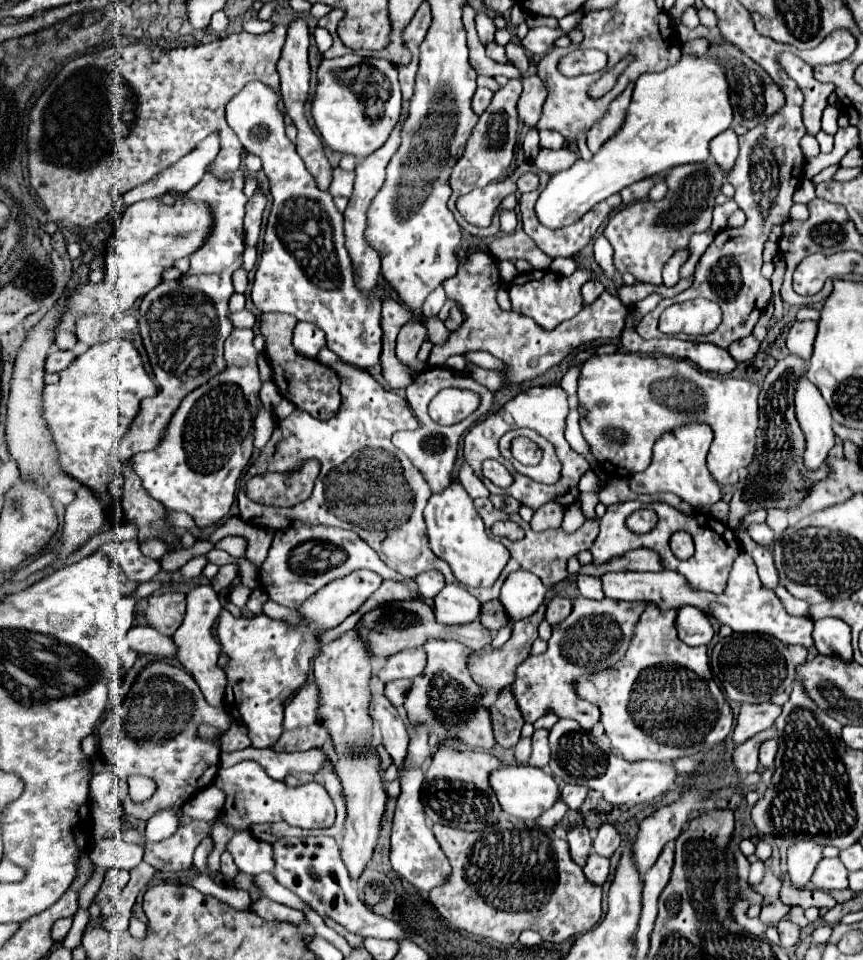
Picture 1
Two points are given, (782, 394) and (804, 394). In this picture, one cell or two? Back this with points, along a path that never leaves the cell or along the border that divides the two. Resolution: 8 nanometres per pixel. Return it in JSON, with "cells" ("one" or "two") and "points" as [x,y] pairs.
{"cells":"two","points":[[805,374],[796,377],[794,391],[796,417],[807,443],[804,453],[805,466],[809,470],[816,470],[826,461]]}

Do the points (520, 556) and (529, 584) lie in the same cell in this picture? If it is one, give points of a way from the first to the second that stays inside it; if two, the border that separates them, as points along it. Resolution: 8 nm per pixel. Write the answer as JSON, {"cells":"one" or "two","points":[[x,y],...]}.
{"cells":"two","points":[[498,599],[503,582],[509,574],[516,571],[527,571],[536,574],[543,581],[543,584],[548,586],[549,590]]}

